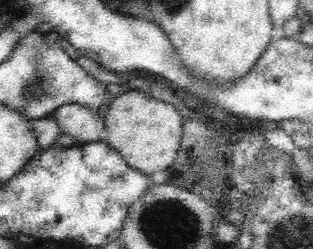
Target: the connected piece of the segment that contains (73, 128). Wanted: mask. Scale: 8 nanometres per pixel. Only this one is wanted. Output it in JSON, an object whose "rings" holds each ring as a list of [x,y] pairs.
{"rings":[[[64,104],[52,114],[60,133],[78,144],[100,142],[106,133],[101,110],[78,104]]]}

